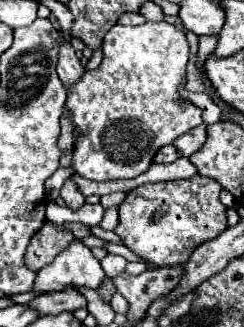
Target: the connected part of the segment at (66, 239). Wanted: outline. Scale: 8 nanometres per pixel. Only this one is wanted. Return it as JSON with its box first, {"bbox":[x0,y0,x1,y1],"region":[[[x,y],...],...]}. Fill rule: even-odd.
{"bbox":[25,222,73,270],"region":[[[47,222],[33,238],[29,244],[29,250],[25,252],[25,264],[31,270],[41,270],[43,266],[47,266],[49,262],[53,262],[53,258],[73,242],[73,232],[65,230],[59,224]]]}

